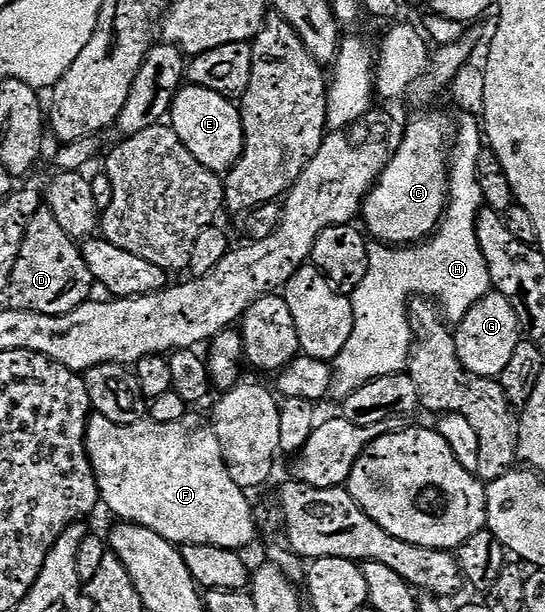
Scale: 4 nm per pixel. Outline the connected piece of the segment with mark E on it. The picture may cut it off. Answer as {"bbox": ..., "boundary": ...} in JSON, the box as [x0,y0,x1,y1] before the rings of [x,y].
{"bbox":[169,85,243,173],"boundary":[[[184,85],[175,92],[175,100],[171,102],[171,114],[169,116],[169,125],[181,137],[185,149],[205,165],[205,169],[216,173],[226,173],[239,162],[243,155],[243,116],[240,108],[235,107],[228,96],[221,93],[213,93],[213,89],[201,89],[194,85]]]}

